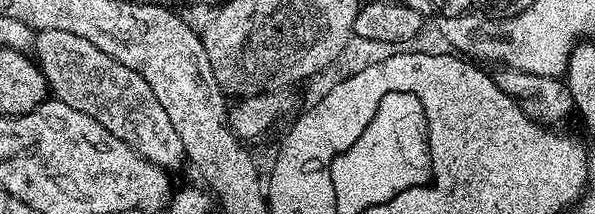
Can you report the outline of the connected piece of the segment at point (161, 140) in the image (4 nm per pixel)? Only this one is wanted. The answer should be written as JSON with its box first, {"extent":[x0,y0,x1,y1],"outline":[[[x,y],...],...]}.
{"extent":[34,30,185,171],"outline":[[[39,30],[34,57],[55,100],[66,103],[66,107],[74,107],[74,111],[82,111],[82,115],[90,115],[90,119],[98,119],[110,135],[118,135],[118,139],[125,141],[138,156],[160,169],[173,171],[185,164],[182,139],[178,139],[174,123],[170,123],[166,111],[162,111],[162,103],[154,99],[150,83],[146,83],[142,75],[98,51],[98,47],[82,39],[82,35],[70,35],[70,31]]]}

